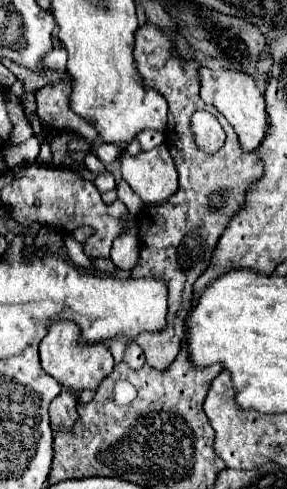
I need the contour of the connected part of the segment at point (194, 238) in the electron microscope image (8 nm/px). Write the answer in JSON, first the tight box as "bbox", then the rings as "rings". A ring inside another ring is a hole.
{"bbox":[133,23,263,371],"rings":[[[145,23],[139,27],[135,35],[135,59],[137,69],[141,77],[145,79],[145,85],[151,89],[157,89],[169,103],[169,115],[167,115],[167,127],[165,127],[165,145],[171,151],[171,157],[175,159],[177,171],[179,171],[179,189],[177,193],[155,205],[143,207],[143,211],[137,215],[139,225],[139,265],[133,269],[133,277],[147,277],[155,275],[167,281],[169,285],[169,307],[171,315],[167,319],[169,329],[159,335],[141,335],[137,339],[137,345],[143,349],[147,365],[151,365],[157,371],[165,371],[173,359],[177,357],[181,343],[183,343],[183,317],[193,307],[193,283],[197,277],[207,269],[213,249],[229,225],[231,217],[241,209],[245,201],[247,187],[263,173],[257,153],[243,155],[239,151],[239,141],[235,139],[235,131],[231,131],[231,125],[225,117],[221,117],[221,127],[227,133],[225,145],[215,155],[205,155],[197,149],[189,121],[191,115],[197,109],[207,109],[209,105],[201,101],[199,97],[199,67],[201,63],[195,59],[181,59],[173,53],[171,37],[167,37],[159,27]],[[223,193],[223,203],[219,209],[213,209],[211,195]]]}

